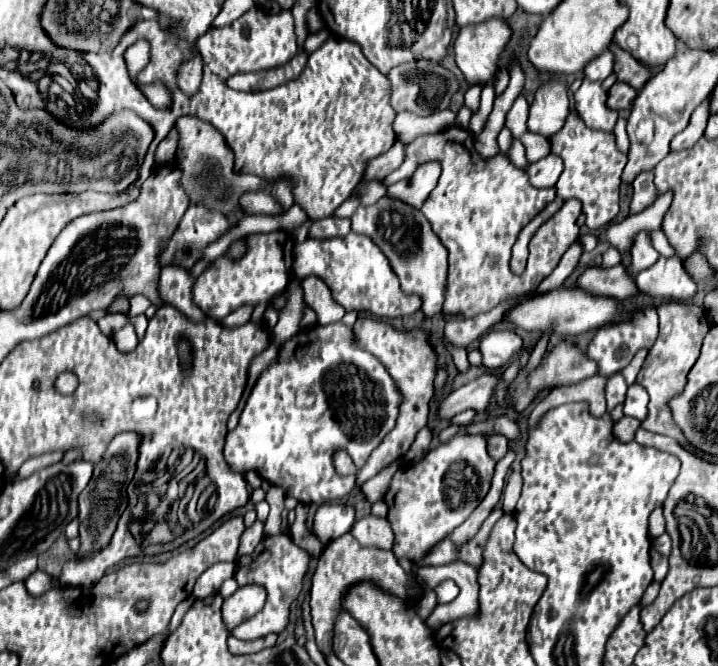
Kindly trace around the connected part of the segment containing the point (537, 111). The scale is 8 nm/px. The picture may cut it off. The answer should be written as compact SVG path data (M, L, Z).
M549 82L535 92L527 126L545 138L551 138L565 126L569 110L565 82Z

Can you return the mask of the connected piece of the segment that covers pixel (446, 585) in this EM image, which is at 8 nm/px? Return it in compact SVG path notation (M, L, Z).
M445 580L443 584L439 584L435 588L435 594L437 594L437 602L439 604L447 604L459 594L459 590L457 590L457 584L453 580Z

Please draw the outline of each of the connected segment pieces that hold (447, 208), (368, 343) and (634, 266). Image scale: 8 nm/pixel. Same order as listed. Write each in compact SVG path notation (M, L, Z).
M449 126L435 134L423 134L405 146L403 164L383 178L389 186L413 174L415 166L427 160L439 160L443 172L439 184L425 200L421 212L429 220L433 232L449 250L449 282L445 298L445 314L461 314L473 318L489 312L501 302L519 300L537 290L537 286L553 272L565 250L579 238L577 218L581 202L567 200L563 208L549 218L533 236L529 244L529 262L523 274L513 274L509 268L511 248L521 228L539 214L553 198L555 188L535 188L529 184L527 174L519 170L505 154L483 158L475 150L471 132L459 126Z
M357 318L353 328L357 330L359 346L369 350L373 356L377 356L377 360L381 360L385 364L389 376L393 378L397 390L403 396L395 428L383 438L383 442L369 456L369 462L357 472L357 484L363 484L365 480L377 476L381 472L381 468L385 468L389 462L405 456L405 452L411 448L417 432L427 426L429 400L433 398L433 380L435 380L439 356L429 342L431 334L427 330L419 330L419 328L397 330L391 324L385 324L381 320L373 320L373 318Z
M639 232L639 234L635 236L633 248L631 248L631 266L627 268L629 278L635 282L637 274L639 274L641 270L649 268L657 258L659 258L659 252L651 246L647 232Z

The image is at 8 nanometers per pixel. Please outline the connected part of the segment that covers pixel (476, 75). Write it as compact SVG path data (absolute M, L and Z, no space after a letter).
M497 18L493 22L483 22L481 26L461 28L461 32L455 40L453 52L455 52L455 62L463 70L465 80L467 80L469 86L487 84L493 78L493 74L497 72L497 58L503 52L509 36L511 36L509 26L505 24L505 20L497 20Z

